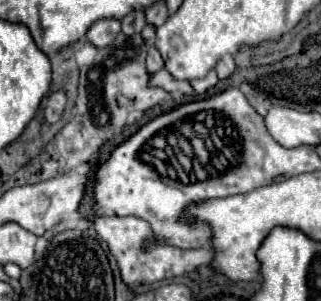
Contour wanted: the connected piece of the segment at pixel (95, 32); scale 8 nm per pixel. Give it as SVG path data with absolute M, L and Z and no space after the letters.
M101 19L101 21L97 21L97 23L93 23L89 27L87 39L95 47L103 49L103 47L109 47L115 41L119 31L121 31L121 21L117 21L117 19Z

